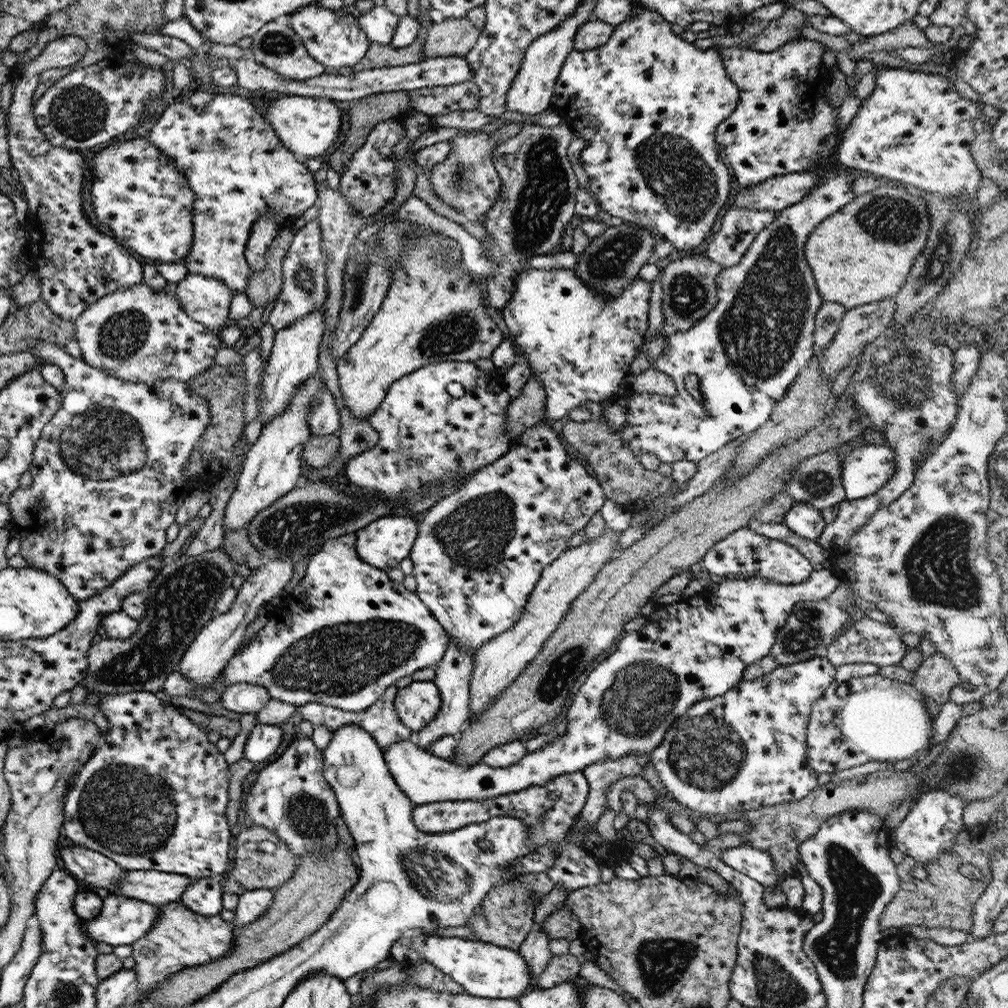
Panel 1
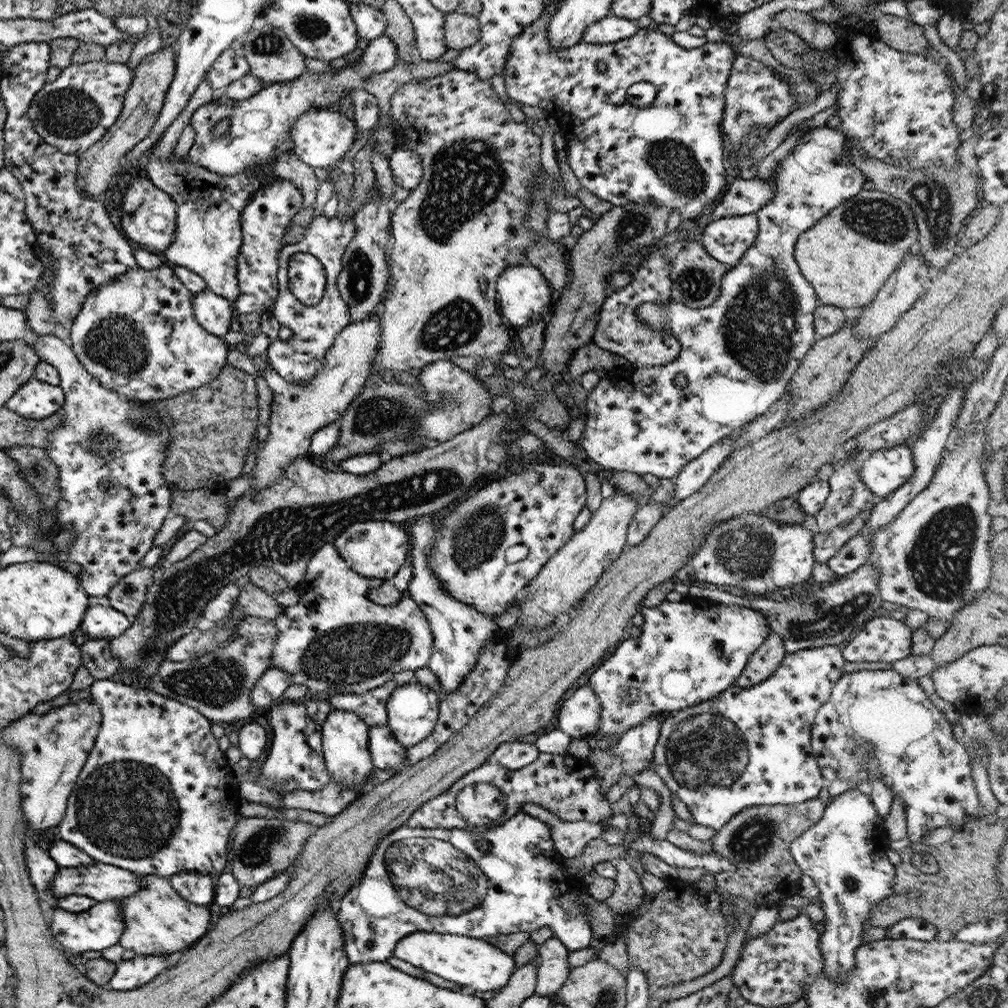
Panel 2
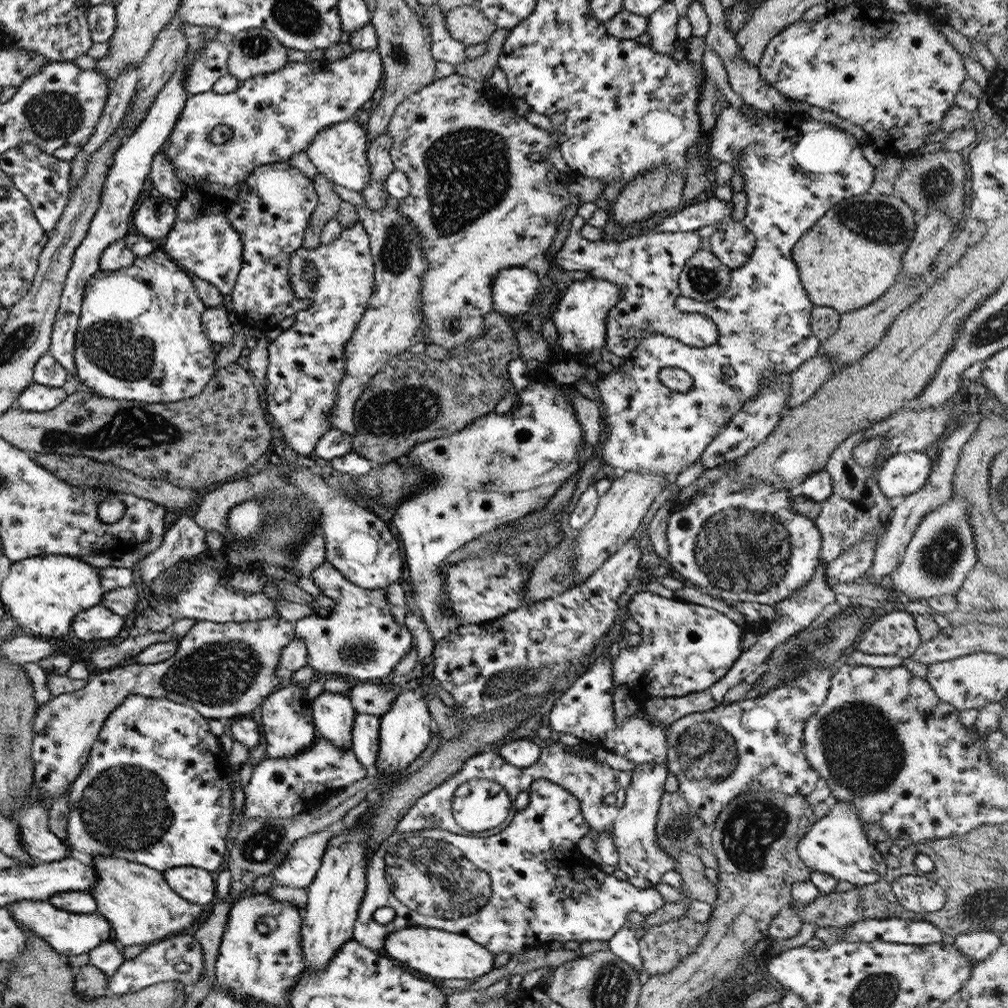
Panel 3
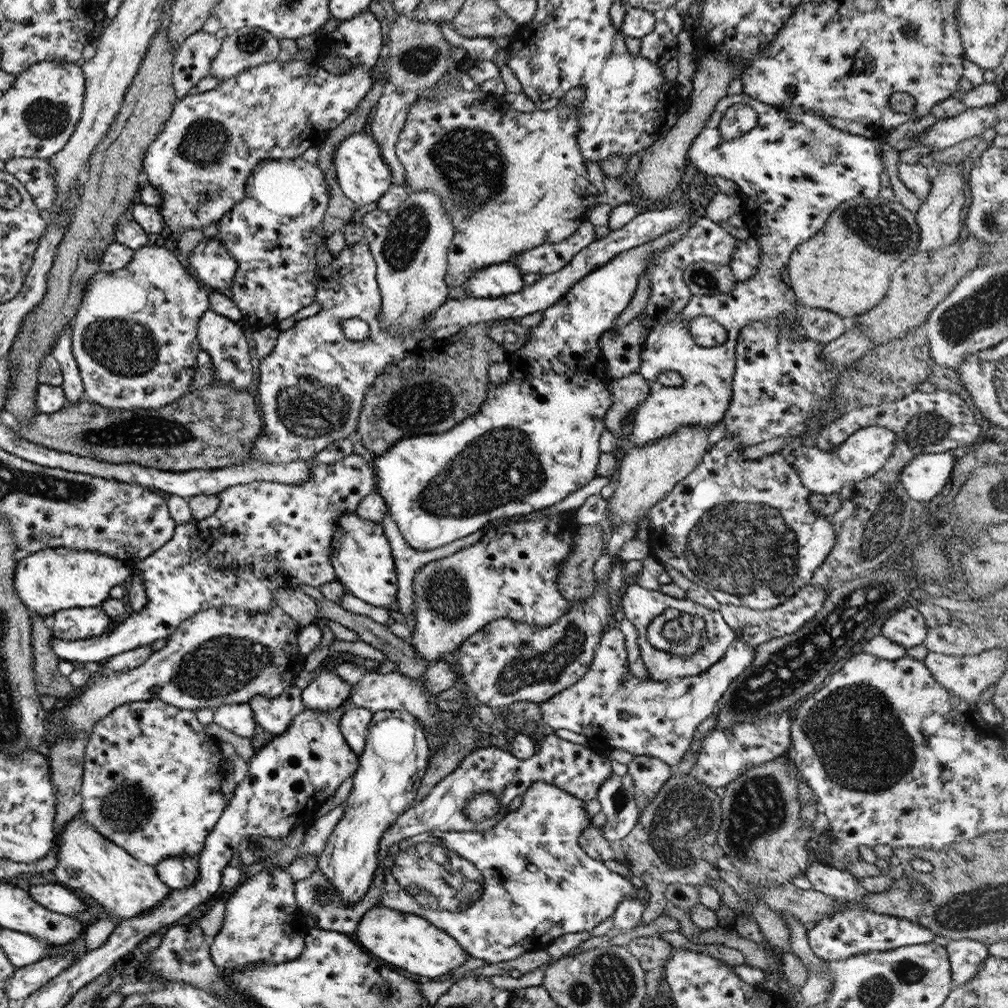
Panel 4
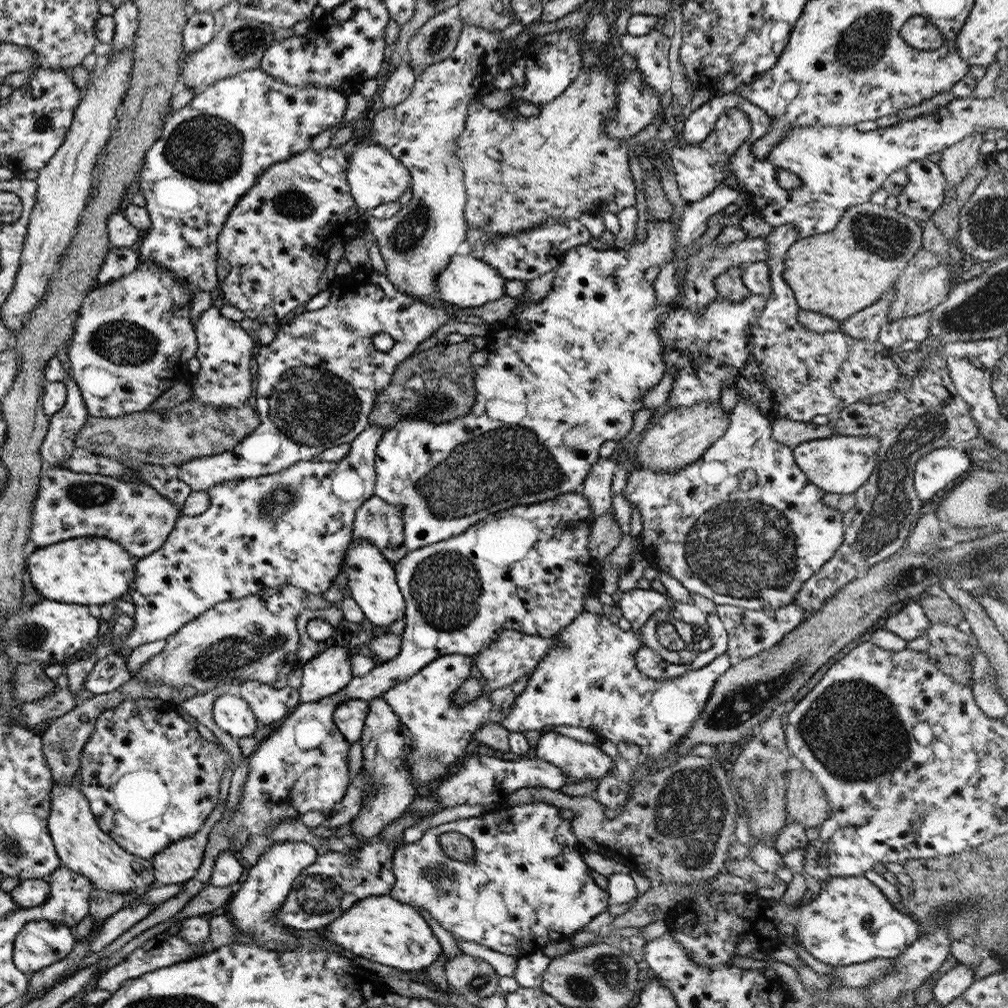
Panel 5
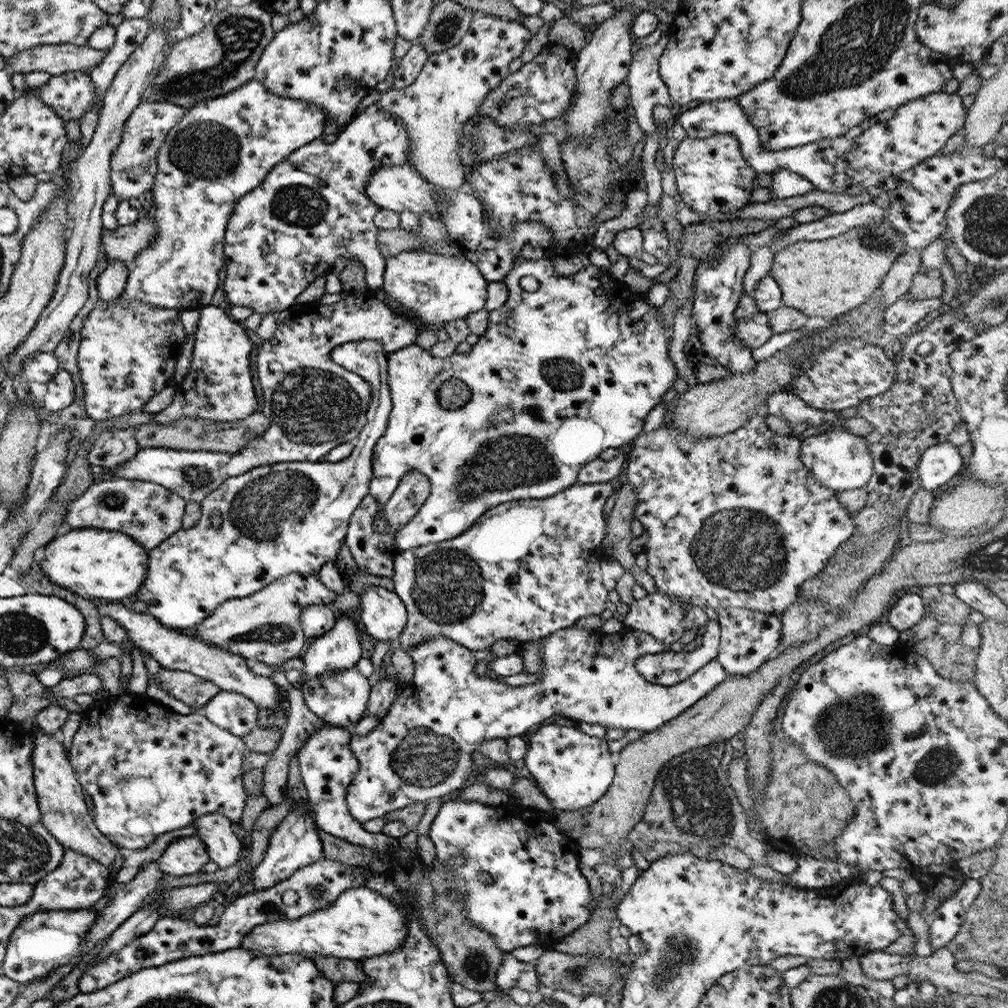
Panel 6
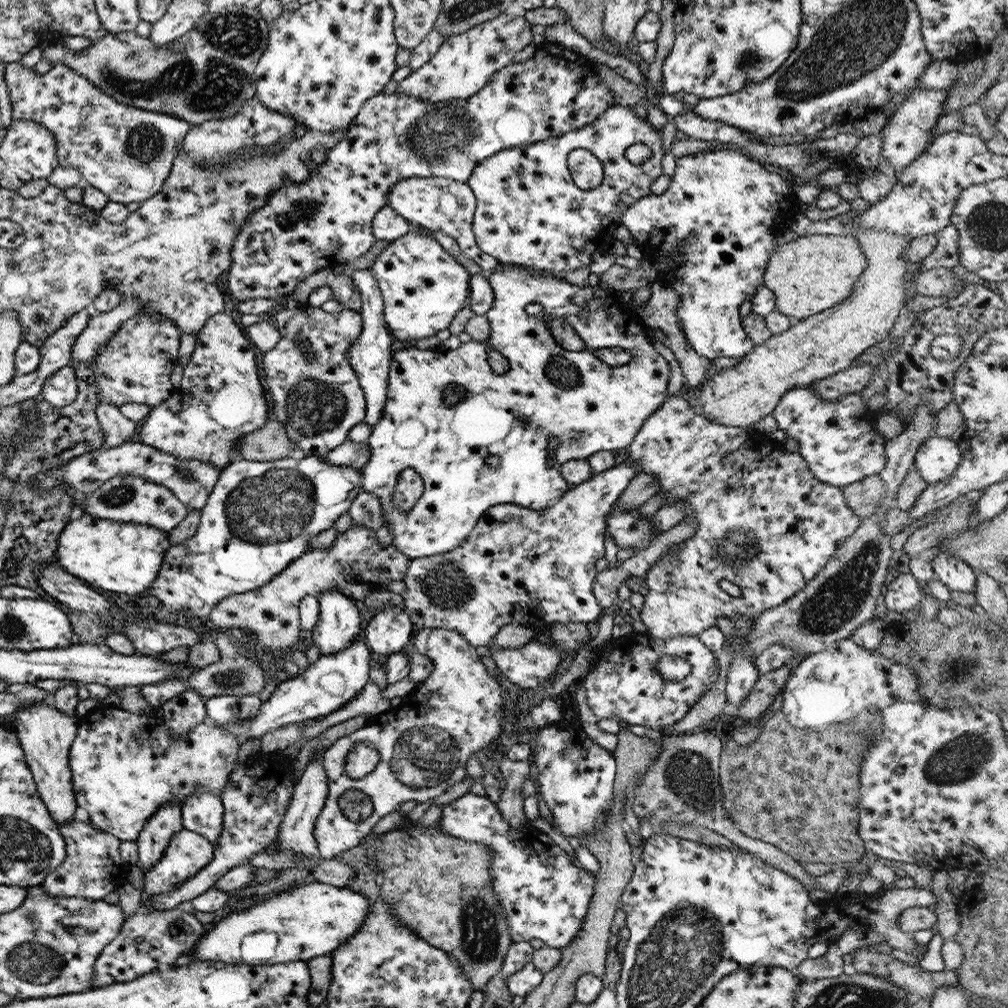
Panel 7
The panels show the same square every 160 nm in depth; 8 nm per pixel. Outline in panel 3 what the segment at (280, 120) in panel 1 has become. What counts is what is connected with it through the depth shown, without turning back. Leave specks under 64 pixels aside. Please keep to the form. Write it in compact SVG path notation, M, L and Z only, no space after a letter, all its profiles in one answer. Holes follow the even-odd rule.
M357 117L338 122L338 124L318 132L311 139L310 145L307 146L305 152L317 172L328 178L332 184L337 184L359 193L369 182L366 147L366 133L359 124Z

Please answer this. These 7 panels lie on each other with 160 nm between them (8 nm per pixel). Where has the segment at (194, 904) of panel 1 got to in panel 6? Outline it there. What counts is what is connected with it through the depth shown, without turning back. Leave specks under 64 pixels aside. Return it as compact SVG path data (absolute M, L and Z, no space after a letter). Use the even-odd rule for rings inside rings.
M196 835L174 838L158 857L160 871L173 878L198 873L207 861L206 846Z

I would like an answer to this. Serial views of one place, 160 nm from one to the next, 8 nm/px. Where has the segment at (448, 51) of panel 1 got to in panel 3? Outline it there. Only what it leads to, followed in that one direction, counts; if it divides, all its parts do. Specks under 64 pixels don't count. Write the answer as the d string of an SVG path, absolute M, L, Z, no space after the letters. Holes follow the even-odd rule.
M461 5L444 15L447 32L465 46L486 42L495 31L495 26L476 9L476 6Z

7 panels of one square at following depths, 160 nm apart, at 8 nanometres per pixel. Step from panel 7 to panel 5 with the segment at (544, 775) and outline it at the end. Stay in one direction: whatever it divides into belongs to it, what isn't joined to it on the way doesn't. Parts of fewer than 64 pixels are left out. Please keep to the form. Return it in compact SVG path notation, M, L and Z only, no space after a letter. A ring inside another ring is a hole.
M555 731L539 734L532 742L530 755L550 762L566 774L568 782L580 783L585 778L599 782L611 774L614 761L594 743L584 743Z

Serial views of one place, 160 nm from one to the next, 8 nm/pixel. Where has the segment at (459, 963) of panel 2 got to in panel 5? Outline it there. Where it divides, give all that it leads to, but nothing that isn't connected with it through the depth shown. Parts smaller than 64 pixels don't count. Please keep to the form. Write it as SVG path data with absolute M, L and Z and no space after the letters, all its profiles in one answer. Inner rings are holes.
M367 895L360 898L349 910L329 926L319 929L319 938L342 949L351 957L379 962L405 972L425 971L443 954L434 935L413 907L403 905L391 895Z

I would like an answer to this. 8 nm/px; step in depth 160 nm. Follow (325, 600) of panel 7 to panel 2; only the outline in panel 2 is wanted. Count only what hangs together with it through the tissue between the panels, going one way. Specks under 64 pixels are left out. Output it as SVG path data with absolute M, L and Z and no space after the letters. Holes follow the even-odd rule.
M345 710L330 711L320 726L324 765L331 781L336 782L341 789L361 784L365 776L374 767L369 758L367 733L368 726L361 722L355 714L345 712Z

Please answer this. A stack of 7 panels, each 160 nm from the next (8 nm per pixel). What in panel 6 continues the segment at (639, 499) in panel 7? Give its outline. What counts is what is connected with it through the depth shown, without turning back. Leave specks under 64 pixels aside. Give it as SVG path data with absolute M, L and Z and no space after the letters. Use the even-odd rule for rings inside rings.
M622 480L615 504L605 523L601 551L609 547L611 556L623 567L623 571L631 574L635 583L639 584L645 592L652 593L656 589L655 583L649 574L635 566L634 555L628 547L633 537L629 531L629 522L634 518L633 509L635 509L635 490L633 489L629 483Z

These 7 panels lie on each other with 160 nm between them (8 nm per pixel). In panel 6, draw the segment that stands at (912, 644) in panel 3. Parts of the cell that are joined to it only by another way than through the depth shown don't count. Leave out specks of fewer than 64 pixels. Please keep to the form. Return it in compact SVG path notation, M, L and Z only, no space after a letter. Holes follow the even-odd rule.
M903 594L889 608L886 623L897 632L911 630L923 616L921 598L917 594Z

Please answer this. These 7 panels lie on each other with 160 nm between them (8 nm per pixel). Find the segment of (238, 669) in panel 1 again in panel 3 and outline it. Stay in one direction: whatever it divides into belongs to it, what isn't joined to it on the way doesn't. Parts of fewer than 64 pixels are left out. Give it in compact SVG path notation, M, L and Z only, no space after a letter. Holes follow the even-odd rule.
M324 561L311 571L310 577L321 589L322 594L335 602L330 609L310 614L305 618L293 621L294 638L303 639L306 644L306 664L314 670L313 678L325 678L327 676L341 677L352 684L362 682L379 682L389 679L392 675L393 666L411 648L413 638L404 624L397 624L391 616L386 605L385 588L365 590L347 581L337 569Z

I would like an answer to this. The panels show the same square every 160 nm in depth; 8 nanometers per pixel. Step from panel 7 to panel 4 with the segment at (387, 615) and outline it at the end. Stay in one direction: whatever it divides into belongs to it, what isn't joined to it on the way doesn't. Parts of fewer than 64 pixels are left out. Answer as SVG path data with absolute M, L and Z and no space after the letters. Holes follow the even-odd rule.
M341 513L330 542L329 564L336 581L355 598L371 606L389 606L396 600L396 569L381 524L361 520L355 513Z

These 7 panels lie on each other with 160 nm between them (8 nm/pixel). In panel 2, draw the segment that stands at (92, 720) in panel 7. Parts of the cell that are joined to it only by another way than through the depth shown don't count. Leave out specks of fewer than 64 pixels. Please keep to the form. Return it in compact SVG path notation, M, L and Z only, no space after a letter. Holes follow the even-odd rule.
M107 678L93 681L89 690L90 696L96 702L95 706L99 708L101 722L87 760L68 796L63 816L56 824L57 836L82 850L92 860L117 866L135 874L154 874L168 878L177 873L196 872L212 877L218 876L229 859L227 843L230 841L229 832L233 831L232 828L239 815L239 801L236 795L238 779L231 773L231 766L227 763L224 752L219 751L216 738L210 733L211 722L190 707L184 706L183 703L175 702L175 699L165 698L143 686L137 687L119 679Z

